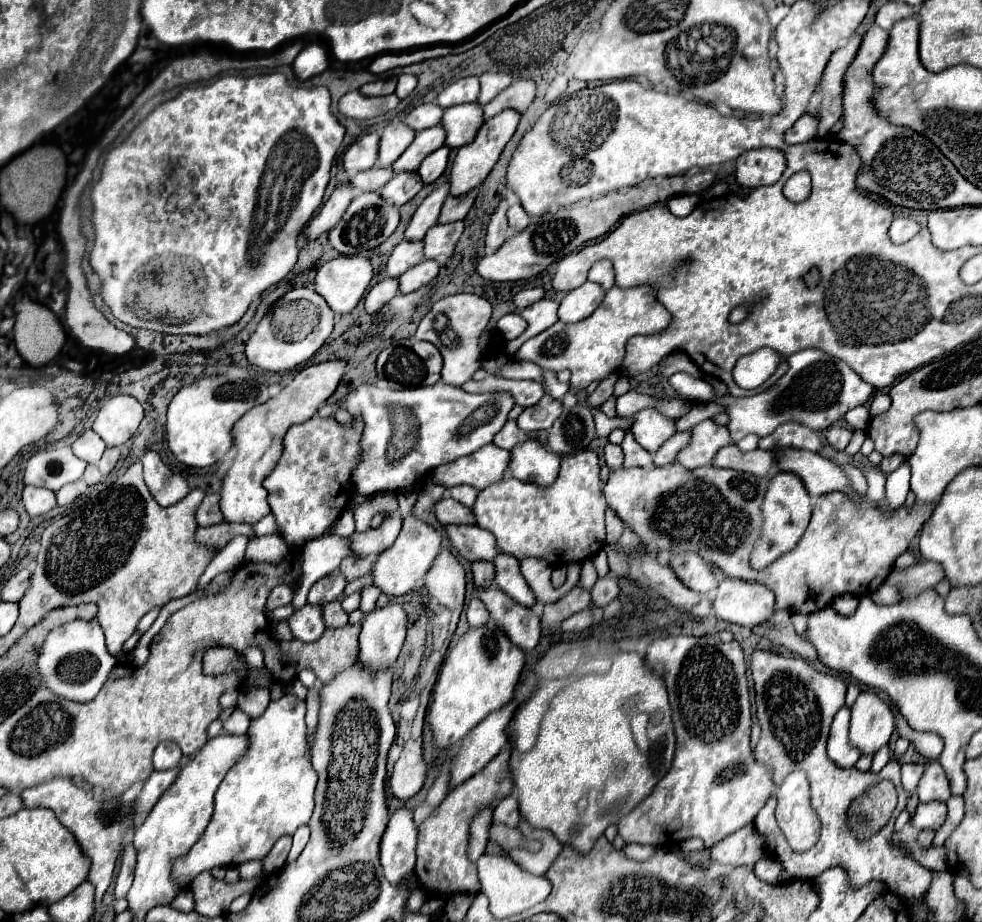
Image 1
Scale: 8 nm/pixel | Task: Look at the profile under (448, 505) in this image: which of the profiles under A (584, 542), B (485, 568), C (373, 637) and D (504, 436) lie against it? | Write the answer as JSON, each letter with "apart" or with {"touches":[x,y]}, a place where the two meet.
{"A":{"touches":[473,514]},"B":"apart","C":"apart","D":"apart"}

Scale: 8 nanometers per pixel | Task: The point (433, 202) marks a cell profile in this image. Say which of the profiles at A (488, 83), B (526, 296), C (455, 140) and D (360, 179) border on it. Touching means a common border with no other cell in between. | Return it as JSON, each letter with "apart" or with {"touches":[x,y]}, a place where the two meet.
{"A":"apart","B":"apart","C":"apart","D":"apart"}

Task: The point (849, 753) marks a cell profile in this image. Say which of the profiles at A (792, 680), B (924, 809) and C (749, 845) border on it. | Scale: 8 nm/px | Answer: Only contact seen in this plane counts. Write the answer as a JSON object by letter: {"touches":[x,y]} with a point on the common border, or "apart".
{"A":{"touches":[827,741]},"B":"apart","C":"apart"}

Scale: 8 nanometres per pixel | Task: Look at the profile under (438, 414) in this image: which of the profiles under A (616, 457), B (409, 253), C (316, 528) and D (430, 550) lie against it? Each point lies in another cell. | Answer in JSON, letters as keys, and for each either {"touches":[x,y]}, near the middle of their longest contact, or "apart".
{"A":"apart","B":"apart","C":{"touches":[357,455]},"D":{"touches":[408,489]}}

